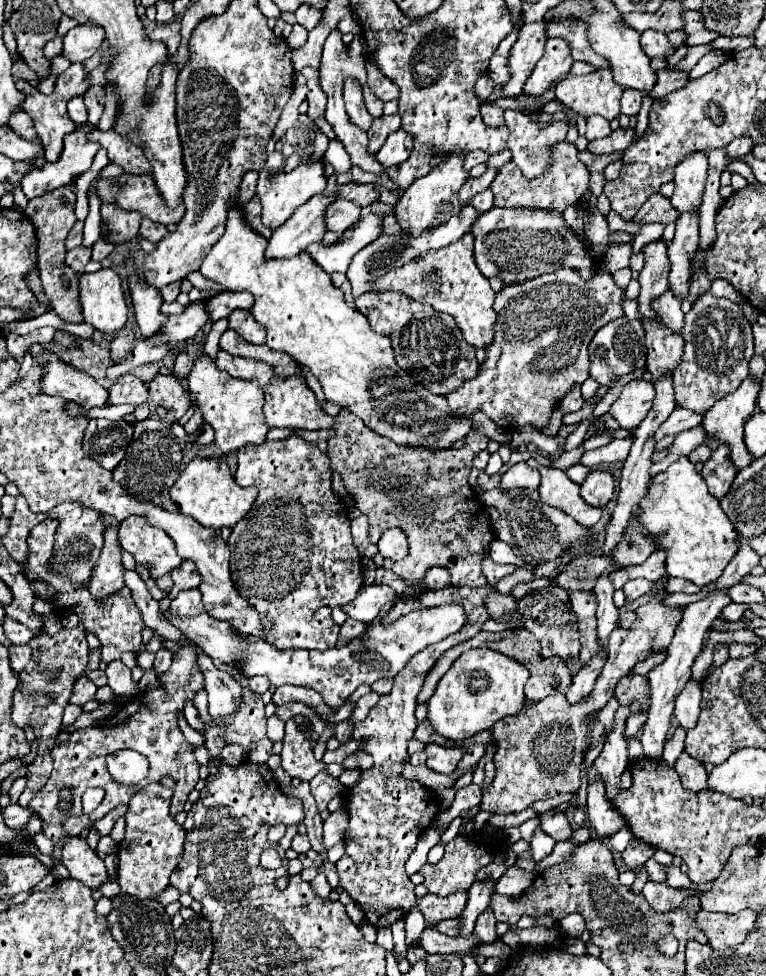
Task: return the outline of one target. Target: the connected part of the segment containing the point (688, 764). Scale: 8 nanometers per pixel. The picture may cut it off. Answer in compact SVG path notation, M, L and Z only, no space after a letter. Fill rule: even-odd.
M682 752L674 768L680 774L682 784L686 784L686 788L690 792L702 792L702 790L706 790L708 774L706 774L706 768L698 760L694 760L692 756Z

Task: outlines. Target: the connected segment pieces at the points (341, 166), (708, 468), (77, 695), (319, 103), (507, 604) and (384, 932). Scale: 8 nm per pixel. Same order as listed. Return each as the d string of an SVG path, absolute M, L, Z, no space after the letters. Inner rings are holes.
M332 140L330 142L330 146L328 146L326 154L324 154L324 160L334 166L336 174L344 174L344 172L348 172L352 168L348 152L344 150L344 144L340 140Z
M720 444L718 450L714 450L712 458L704 464L704 470L702 470L702 476L708 484L710 494L716 496L718 500L726 496L736 474L738 474L738 468L734 468L730 460L730 448L726 448L726 444Z
M81 676L74 684L69 702L78 706L83 706L95 698L97 687L86 676Z
M306 66L302 68L302 74L306 76L308 80L308 102L310 102L310 108L308 108L308 116L310 118L322 118L324 112L326 112L326 94L320 90L320 82L318 82L318 70Z
M492 592L488 598L486 598L486 610L488 614L498 620L502 618L504 614L510 614L510 618L516 616L516 602L514 602L514 596L510 594L500 594L500 592Z
M378 928L378 940L376 940L376 944L382 946L384 950L392 952L394 942L392 942L392 932L390 932L390 928Z

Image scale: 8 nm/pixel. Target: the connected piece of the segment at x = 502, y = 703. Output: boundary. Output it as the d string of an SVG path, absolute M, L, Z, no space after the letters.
M488 648L468 650L456 658L438 682L434 696L428 700L428 722L444 738L456 742L468 740L482 730L490 730L500 718L518 714L524 708L526 680L528 672L516 660Z

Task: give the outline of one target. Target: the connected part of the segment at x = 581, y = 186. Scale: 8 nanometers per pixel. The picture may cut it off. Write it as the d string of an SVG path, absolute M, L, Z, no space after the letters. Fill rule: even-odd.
M562 140L554 144L550 150L550 168L538 176L528 180L522 176L520 168L514 162L508 162L506 166L500 168L500 174L492 182L490 190L494 192L494 206L498 208L540 208L540 210L554 210L554 212L564 212L570 204L578 204L582 196L588 192L588 178L590 172L586 166L578 160L578 150L574 144Z

